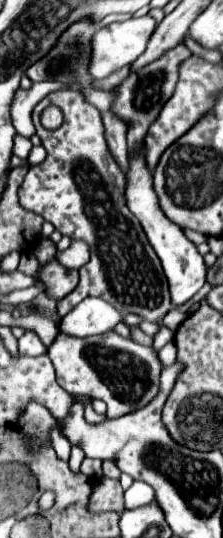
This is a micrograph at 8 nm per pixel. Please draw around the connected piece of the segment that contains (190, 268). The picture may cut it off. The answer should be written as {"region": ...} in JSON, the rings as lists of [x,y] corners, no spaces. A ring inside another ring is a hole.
{"region":[[[136,154],[132,160],[130,160],[130,166],[128,166],[128,184],[126,184],[126,200],[128,200],[128,208],[130,212],[140,220],[152,248],[156,250],[160,262],[162,262],[162,268],[166,272],[166,278],[168,278],[168,284],[170,284],[170,294],[172,294],[172,304],[174,306],[182,306],[184,302],[188,302],[204,284],[206,284],[206,264],[204,264],[204,258],[200,256],[200,252],[196,250],[196,246],[184,236],[182,228],[176,228],[176,224],[172,224],[164,212],[160,212],[160,206],[156,206],[156,192],[152,188],[152,174],[150,170],[146,168],[146,162],[144,162],[144,156],[142,154]]]}

